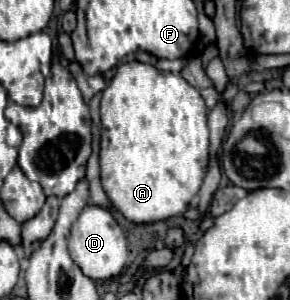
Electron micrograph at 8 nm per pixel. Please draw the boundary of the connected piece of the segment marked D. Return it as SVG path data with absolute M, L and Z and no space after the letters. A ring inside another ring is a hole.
M89 204L79 214L75 224L71 226L69 254L71 254L73 262L83 270L85 276L89 276L91 280L107 280L107 278L121 274L121 270L125 268L125 262L127 262L129 250L127 250L125 234L121 230L121 226L117 224L117 220L107 210L95 206L95 204Z

